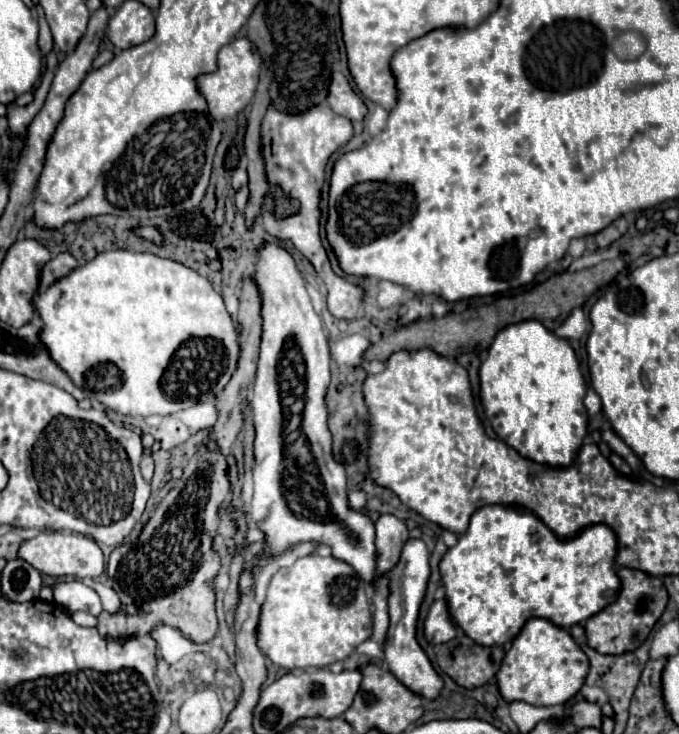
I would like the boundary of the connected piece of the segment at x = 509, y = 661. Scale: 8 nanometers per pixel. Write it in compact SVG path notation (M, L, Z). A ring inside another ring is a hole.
M529 619L515 637L497 673L499 691L505 701L525 701L529 705L561 705L583 687L589 671L589 659L575 639L549 619Z

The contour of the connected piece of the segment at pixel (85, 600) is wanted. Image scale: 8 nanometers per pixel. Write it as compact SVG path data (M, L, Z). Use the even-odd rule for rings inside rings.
M65 581L53 585L55 603L61 605L67 613L75 611L89 611L93 615L99 615L103 611L99 595L87 581Z

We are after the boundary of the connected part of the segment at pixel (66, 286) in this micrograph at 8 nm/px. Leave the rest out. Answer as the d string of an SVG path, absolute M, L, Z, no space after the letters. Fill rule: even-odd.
M117 249L99 253L93 261L85 263L83 267L77 267L67 277L59 279L55 285L51 285L45 293L35 295L35 309L39 317L43 319L45 327L41 331L41 341L49 349L53 361L73 379L77 387L81 387L87 395L99 399L107 409L113 409L123 415L131 417L147 417L147 415L171 415L181 409L187 409L199 401L213 401L219 391L229 383L231 375L235 373L237 361L239 361L239 331L231 319L231 315L225 309L223 297L209 279L201 277L197 271L185 267L183 263L177 263L171 259L151 255L151 253L135 253L125 249Z

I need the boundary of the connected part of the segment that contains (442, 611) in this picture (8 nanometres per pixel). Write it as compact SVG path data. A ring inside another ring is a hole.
M437 599L431 609L429 615L425 619L425 639L433 645L437 643L447 643L455 637L457 627L447 611L447 601L445 599Z

